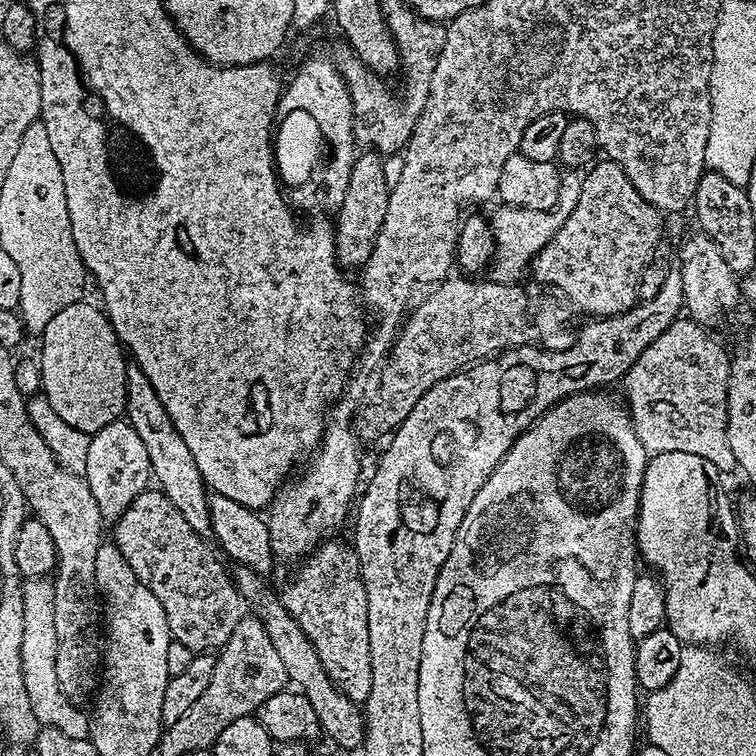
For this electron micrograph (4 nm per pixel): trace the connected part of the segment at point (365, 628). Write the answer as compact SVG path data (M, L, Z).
M328 540L325 544L317 543L315 547L303 557L300 569L296 572L296 577L289 582L285 588L282 588L280 592L280 601L286 606L286 610L294 618L294 622L298 622L298 626L302 626L302 630L310 638L310 642L314 646L314 650L318 654L318 658L322 662L322 666L326 670L328 677L332 679L332 683L336 685L340 691L347 694L354 702L363 702L370 694L370 678L372 677L372 671L370 670L370 626L368 625L368 607L366 606L366 590L364 589L364 583L360 577L360 562L356 557L356 549L351 543L343 544L340 540Z

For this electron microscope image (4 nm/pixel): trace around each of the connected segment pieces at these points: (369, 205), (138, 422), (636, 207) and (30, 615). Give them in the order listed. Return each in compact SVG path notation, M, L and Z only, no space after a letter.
M364 150L357 155L350 170L350 182L339 208L335 209L336 263L341 269L363 269L376 245L378 230L382 230L382 218L386 218L390 176L384 173L381 155L374 150Z
M135 366L127 369L126 402L124 416L134 430L138 430L138 438L142 438L142 446L146 446L146 454L150 454L150 466L159 491L164 493L178 510L182 510L182 518L190 522L195 532L204 534L212 527L208 513L209 489L206 487L202 474L198 470L198 462L194 462L194 454L190 454L186 442L182 442L182 434L174 430L170 422L170 414L166 414L166 406L158 394L154 394L154 386L150 386L150 378L142 374L142 370Z
M604 158L599 162L593 163L591 167L583 173L584 181L580 184L580 197L574 200L572 204L572 213L570 213L561 228L554 234L554 238L550 238L550 242L546 242L546 246L542 246L539 252L530 265L530 276L537 280L540 284L549 284L552 288L557 288L566 299L572 304L577 304L584 312L589 312L589 317L592 318L607 318L609 316L617 316L620 312L629 312L632 308L636 307L638 297L636 294L636 287L640 281L642 270L646 266L646 262L652 256L652 251L658 247L660 241L660 231L663 230L664 224L662 221L662 213L654 206L650 206L650 202L646 202L642 198L642 194L638 194L638 190L634 190L634 186L630 182L630 178L626 178L626 174L622 170L622 166L612 163L611 160Z
M32 578L24 584L25 602L25 629L22 632L21 646L21 666L22 674L25 678L26 691L30 698L34 714L40 719L41 725L49 728L57 728L70 738L79 740L89 739L90 736L90 716L84 713L79 703L68 699L63 690L59 688L57 671L55 669L55 659L58 651L58 639L54 626L54 594L55 586L53 581L48 578Z

